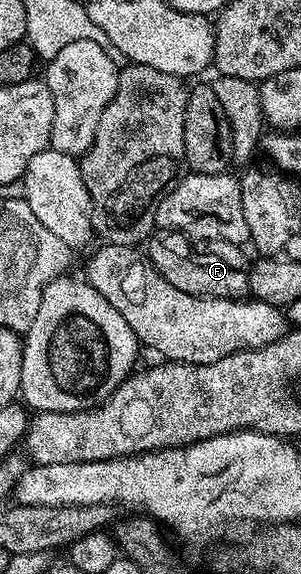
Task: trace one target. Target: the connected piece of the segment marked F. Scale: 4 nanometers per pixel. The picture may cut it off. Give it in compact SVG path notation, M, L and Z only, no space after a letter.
M157 229L152 237L146 243L147 261L152 263L159 274L166 281L174 284L174 288L178 288L187 294L196 294L200 298L239 298L243 299L249 293L248 289L248 271L250 269L250 258L247 258L241 247L230 244L229 242L221 242L218 238L205 237L204 242L191 242L187 233L179 230L161 230Z

